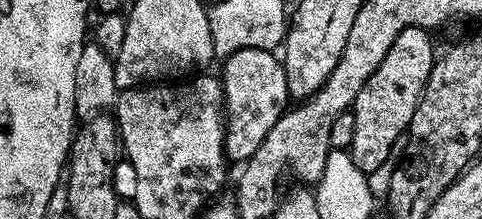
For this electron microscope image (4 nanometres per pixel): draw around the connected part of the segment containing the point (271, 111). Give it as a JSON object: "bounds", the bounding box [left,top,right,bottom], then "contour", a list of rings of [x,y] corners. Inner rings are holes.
{"bounds":[218,49,290,163],"contour":[[[242,49],[223,58],[224,70],[218,73],[224,86],[224,155],[232,163],[250,160],[254,151],[270,135],[270,127],[289,108],[290,98],[286,87],[283,60],[270,49]],[[276,56],[276,57],[275,57]]]}

